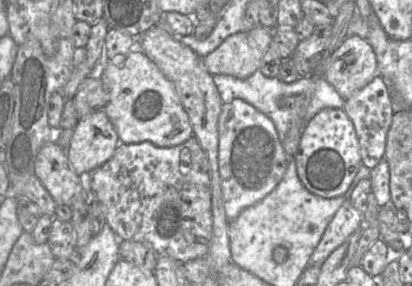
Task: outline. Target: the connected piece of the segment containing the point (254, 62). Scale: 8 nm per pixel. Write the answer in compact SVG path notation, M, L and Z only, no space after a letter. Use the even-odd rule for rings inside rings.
M245 30L227 37L202 60L211 75L225 74L246 79L260 69L262 58L272 41L273 30Z

